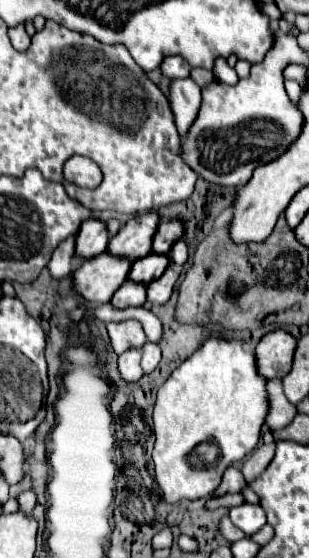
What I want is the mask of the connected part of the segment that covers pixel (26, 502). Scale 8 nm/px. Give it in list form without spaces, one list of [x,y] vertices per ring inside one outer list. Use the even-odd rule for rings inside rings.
[[[23,491],[23,493],[19,495],[19,509],[21,509],[23,513],[31,513],[33,507],[35,507],[35,503],[37,503],[35,491]]]

